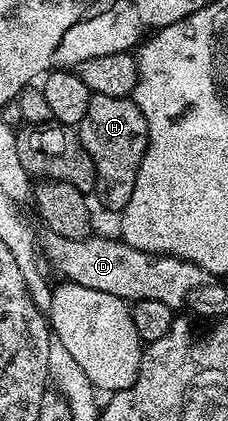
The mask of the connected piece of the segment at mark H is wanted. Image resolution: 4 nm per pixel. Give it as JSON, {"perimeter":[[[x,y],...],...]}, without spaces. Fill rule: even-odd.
{"perimeter":[[[92,95],[85,118],[77,125],[77,135],[83,149],[95,163],[94,195],[107,208],[121,210],[133,194],[137,170],[147,153],[147,123],[145,114],[135,105],[134,99]]]}

